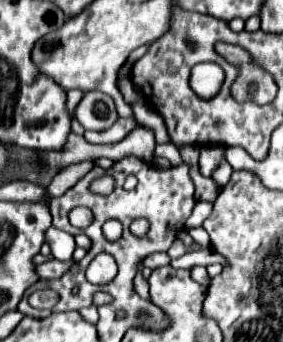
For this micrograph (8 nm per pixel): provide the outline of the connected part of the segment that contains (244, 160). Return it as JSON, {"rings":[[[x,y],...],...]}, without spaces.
{"rings":[[[238,146],[226,148],[226,162],[234,170],[248,170],[248,172],[254,172],[258,176],[258,160],[254,160],[246,150],[242,150]]]}

